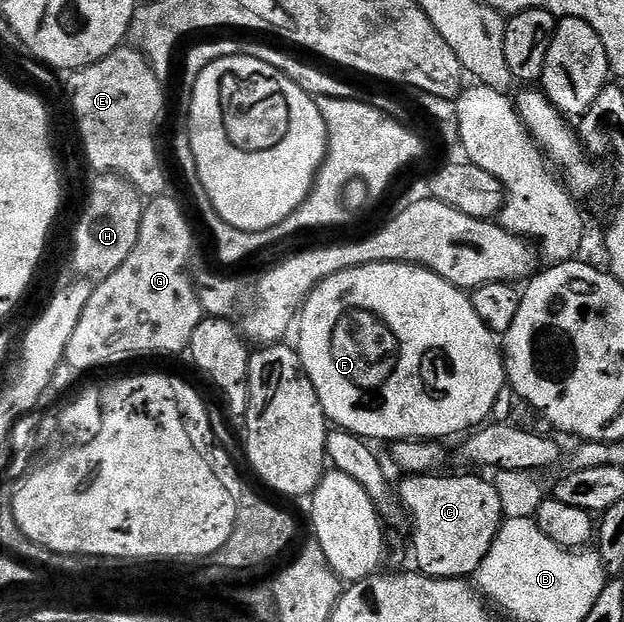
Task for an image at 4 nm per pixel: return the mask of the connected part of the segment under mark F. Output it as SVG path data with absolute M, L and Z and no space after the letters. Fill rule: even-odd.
M403 261L371 263L364 269L339 271L339 275L331 275L323 279L302 305L296 329L296 351L301 356L305 374L315 387L315 395L319 395L319 403L326 418L336 428L346 429L348 433L368 439L370 442L437 441L445 439L441 437L453 437L456 433L464 434L466 431L472 431L490 420L489 412L496 407L497 396L507 389L505 359L499 348L498 334L491 333L488 327L481 323L479 315L475 315L473 310L472 300L467 299L464 292L458 291L455 286L449 284L447 279L435 277L429 269L410 267Z

